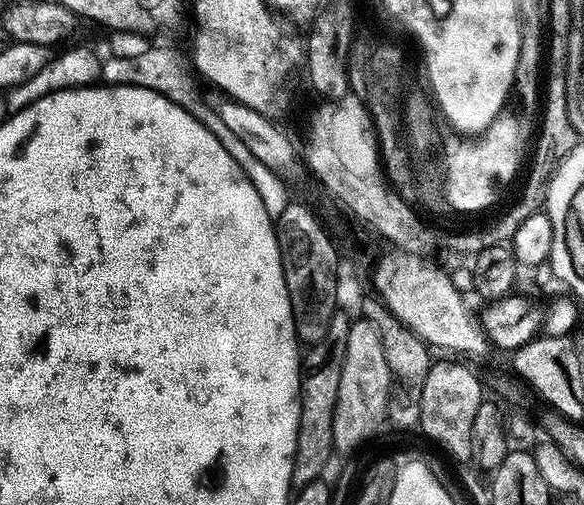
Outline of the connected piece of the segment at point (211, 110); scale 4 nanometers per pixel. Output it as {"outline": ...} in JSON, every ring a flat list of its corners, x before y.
{"outline":[[152,45,136,57,119,58,115,56,108,57,102,63,102,81,109,86,115,85,135,85,136,88,155,90,156,93,163,94,169,101,175,102,180,108,187,110,197,121,207,126,215,138,220,142,225,150,235,159,236,164,248,180,259,193,259,198,263,201,263,206,269,217,276,220,283,214,283,210,289,205,291,195,288,194,286,181,271,172,263,162,255,158,252,151,246,147,243,141,228,129,219,115,218,109,206,102,203,98,197,84,198,77,185,63,175,54,174,50,165,46]]}

